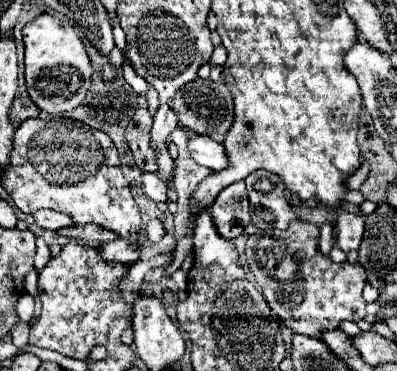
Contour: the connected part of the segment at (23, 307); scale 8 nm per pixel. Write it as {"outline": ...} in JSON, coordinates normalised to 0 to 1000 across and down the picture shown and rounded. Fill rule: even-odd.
{"outline":[[[73,790],[53,795],[53,806],[43,817],[43,849],[48,849],[48,860],[58,871],[73,871],[83,860],[83,849],[88,849],[88,811],[83,811],[83,801]]]}

